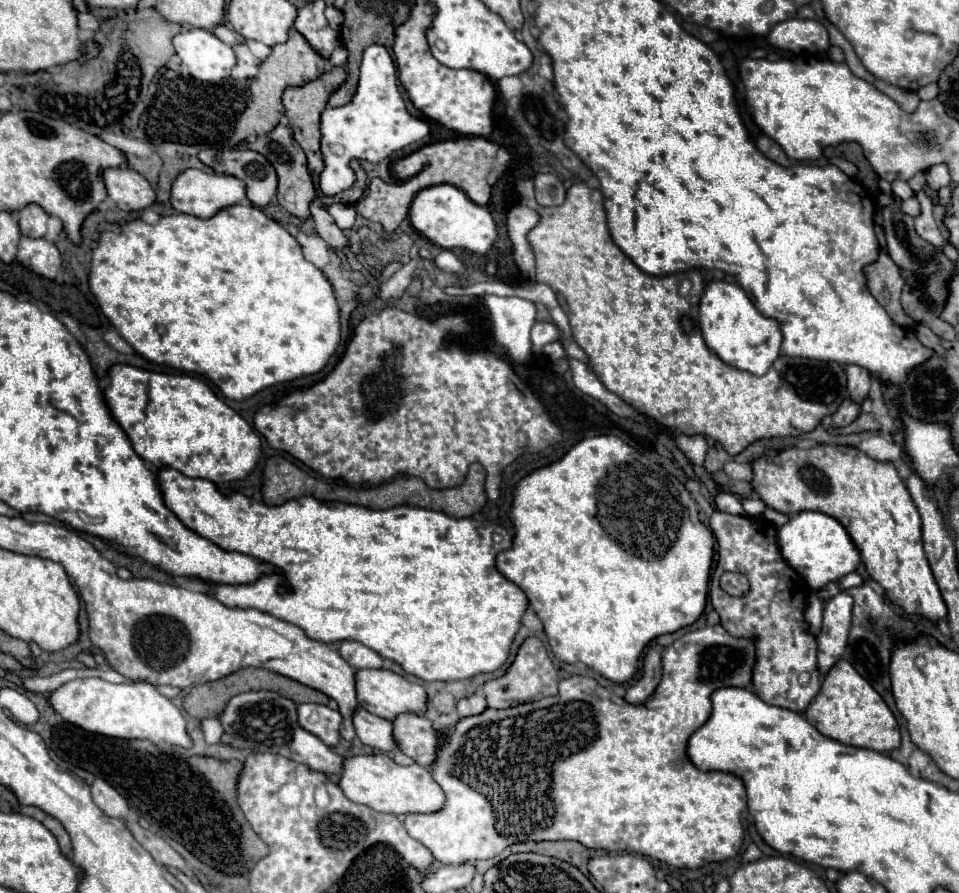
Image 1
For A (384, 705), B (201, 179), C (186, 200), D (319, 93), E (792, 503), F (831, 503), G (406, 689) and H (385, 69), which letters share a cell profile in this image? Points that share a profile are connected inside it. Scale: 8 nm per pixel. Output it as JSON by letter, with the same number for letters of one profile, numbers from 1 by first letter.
{"A":1,"B":2,"C":2,"D":3,"E":4,"F":4,"G":1,"H":5}

